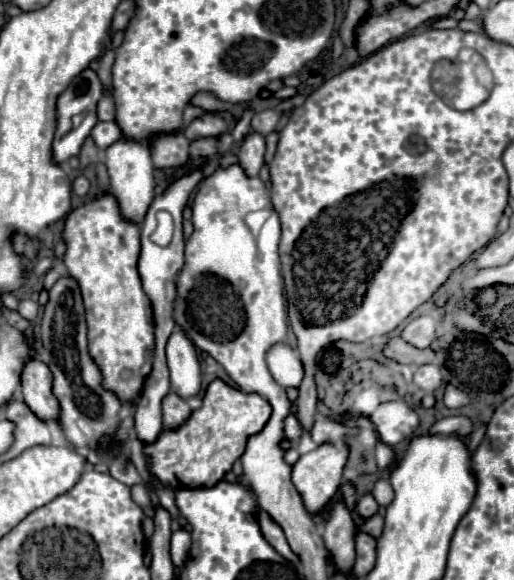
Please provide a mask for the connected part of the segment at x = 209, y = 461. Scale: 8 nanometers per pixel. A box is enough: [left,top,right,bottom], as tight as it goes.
[144,380,272,488]

